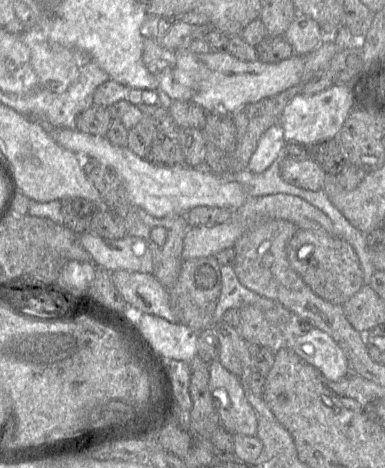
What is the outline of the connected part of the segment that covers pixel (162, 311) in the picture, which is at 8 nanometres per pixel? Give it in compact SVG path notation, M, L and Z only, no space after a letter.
M129 270L111 271L111 279L124 300L131 306L132 314L152 314L169 322L177 322L170 307L169 291L151 273L141 273Z

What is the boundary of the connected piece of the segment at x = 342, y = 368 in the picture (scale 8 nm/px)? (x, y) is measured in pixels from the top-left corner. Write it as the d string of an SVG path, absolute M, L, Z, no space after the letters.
M317 328L301 334L292 350L330 381L337 382L350 375L345 352L331 336Z

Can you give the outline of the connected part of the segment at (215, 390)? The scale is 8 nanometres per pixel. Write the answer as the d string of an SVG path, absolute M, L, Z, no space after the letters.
M217 360L210 362L208 367L208 387L214 407L220 417L221 427L232 435L256 436L257 417L254 409L245 397L245 391L240 380L226 370Z

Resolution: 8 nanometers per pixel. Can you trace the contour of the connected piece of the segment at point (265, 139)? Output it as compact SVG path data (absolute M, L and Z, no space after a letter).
M276 123L260 138L258 146L249 160L247 170L255 174L264 172L282 151L285 154L285 146L284 130L280 123Z

